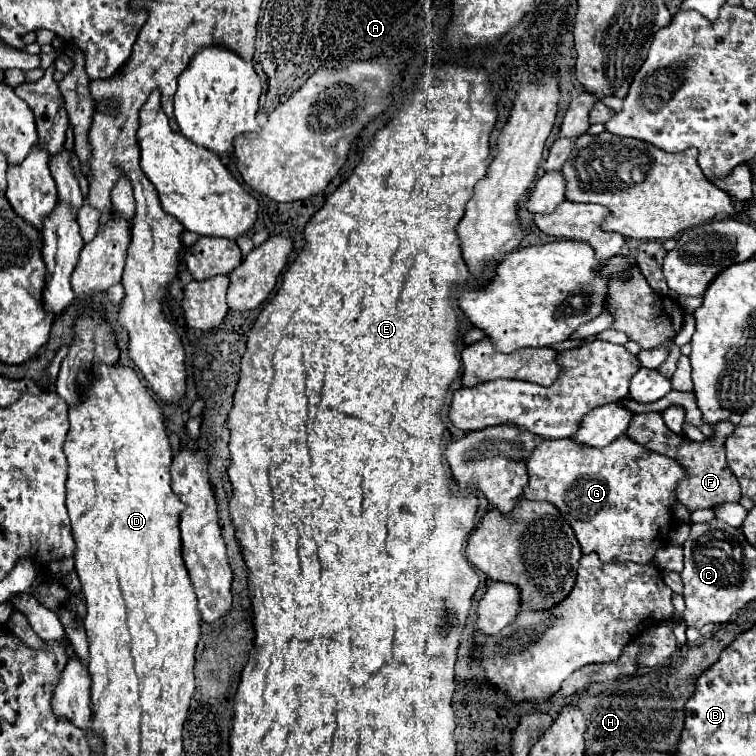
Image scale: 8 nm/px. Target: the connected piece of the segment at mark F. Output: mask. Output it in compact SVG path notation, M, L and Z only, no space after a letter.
M637 413L637 415L633 415L633 421L629 423L627 437L631 441L637 441L639 445L643 445L647 451L673 457L687 471L689 479L677 483L675 491L677 491L677 501L681 501L685 507L695 511L695 509L703 509L703 507L717 507L721 503L737 503L741 497L739 483L733 477L731 469L727 467L725 445L723 445L725 437L733 429L735 429L735 425L729 425L727 421L723 421L721 425L715 425L713 439L705 439L703 443L695 443L683 435L675 435L673 431L669 431L667 425L663 423L661 413Z

